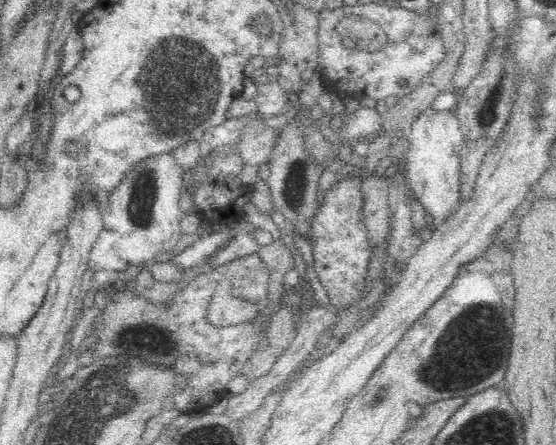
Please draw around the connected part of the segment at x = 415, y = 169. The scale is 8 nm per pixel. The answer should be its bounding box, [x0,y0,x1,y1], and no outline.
[404,108,465,222]

